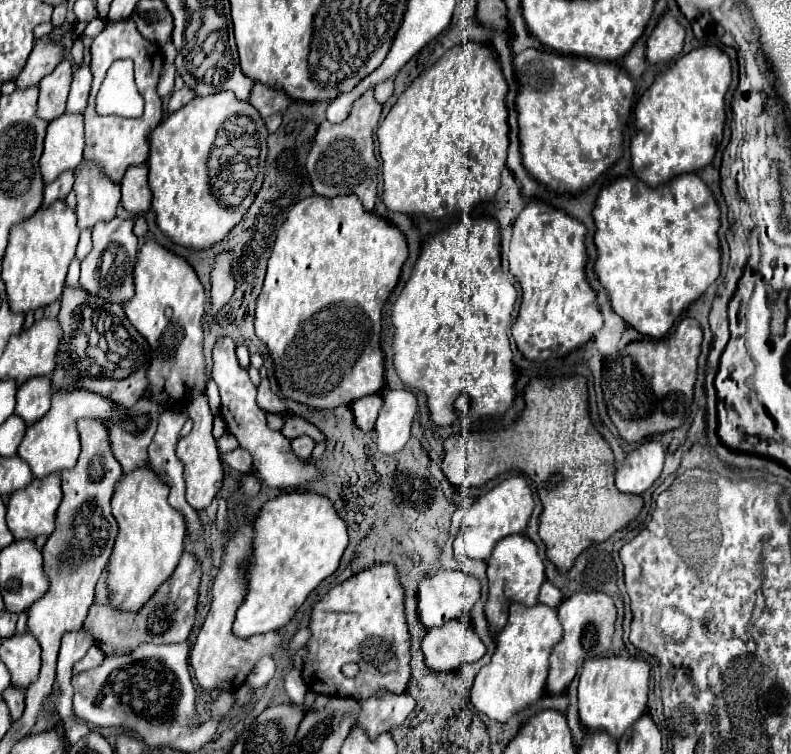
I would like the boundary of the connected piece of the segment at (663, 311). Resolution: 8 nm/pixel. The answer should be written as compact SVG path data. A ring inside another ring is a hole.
M683 174L681 178L669 182L669 186L659 186L657 190L645 186L637 176L617 178L611 186L601 190L593 208L593 218L597 228L595 246L599 256L595 272L599 282L609 294L613 312L643 336L665 336L677 316L691 302L701 298L721 274L721 250L717 236L721 212L711 190L697 174Z

